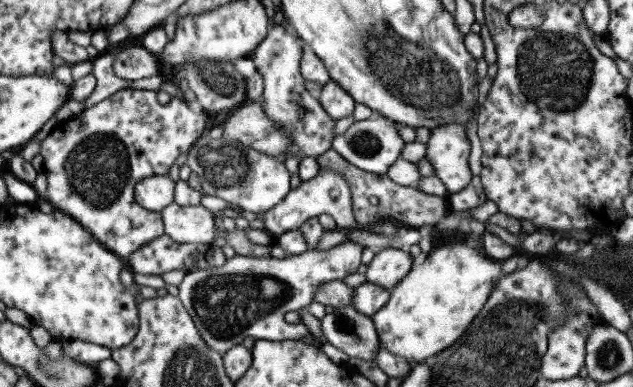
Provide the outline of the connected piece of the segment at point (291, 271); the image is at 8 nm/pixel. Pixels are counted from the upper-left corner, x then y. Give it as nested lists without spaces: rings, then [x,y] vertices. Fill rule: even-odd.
[[[347,239],[326,250],[307,249],[282,259],[234,254],[218,267],[186,272],[178,284],[177,299],[190,314],[200,338],[220,355],[242,343],[244,337],[268,341],[300,340],[309,334],[308,330],[302,323],[286,323],[284,313],[306,308],[320,284],[355,273],[362,249],[360,243]]]

